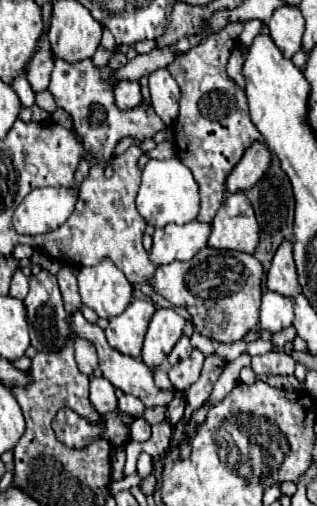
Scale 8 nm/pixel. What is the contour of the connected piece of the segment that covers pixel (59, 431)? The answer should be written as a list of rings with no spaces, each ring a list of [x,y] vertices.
[[[61,409],[53,419],[53,431],[55,437],[67,447],[83,449],[105,435],[105,421],[101,419],[99,423],[89,423],[73,409]]]

